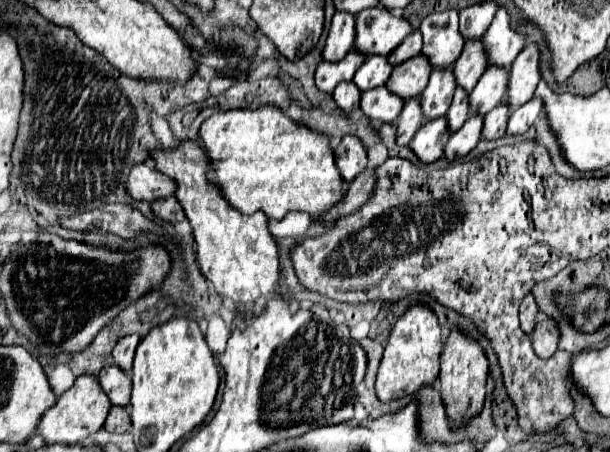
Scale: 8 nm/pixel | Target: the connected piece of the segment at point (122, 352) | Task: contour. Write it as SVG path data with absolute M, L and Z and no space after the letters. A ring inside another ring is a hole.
M128 334L128 336L122 336L112 350L114 364L120 366L126 374L130 374L132 370L132 358L134 358L134 350L138 342L140 342L140 334Z

